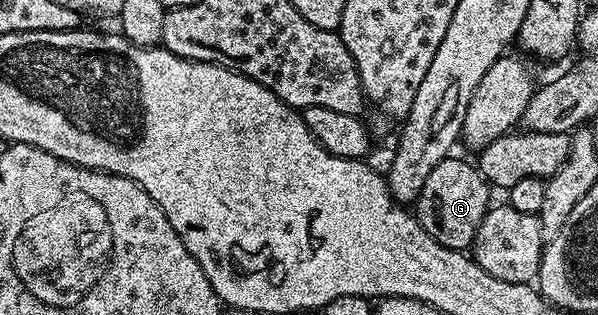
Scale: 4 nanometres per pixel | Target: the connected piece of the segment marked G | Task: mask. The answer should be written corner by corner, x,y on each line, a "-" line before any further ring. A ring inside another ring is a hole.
450,156
435,164
435,169
431,171
431,176
427,176
417,197
415,217
427,236
431,236
448,250
468,251
483,224
483,216
490,208
491,186
474,163
472,166
457,157

